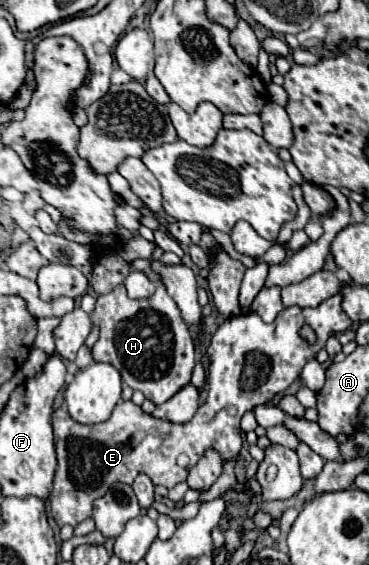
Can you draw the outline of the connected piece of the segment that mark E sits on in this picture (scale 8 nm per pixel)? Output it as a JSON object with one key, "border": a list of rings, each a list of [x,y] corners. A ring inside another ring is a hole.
{"border":[[[339,294],[319,304],[319,308],[287,308],[271,324],[265,324],[255,312],[227,318],[217,328],[207,348],[207,400],[187,424],[157,420],[133,402],[119,402],[111,418],[99,424],[79,424],[65,408],[57,408],[53,412],[57,470],[49,494],[49,508],[55,522],[59,526],[77,526],[91,516],[93,502],[111,490],[105,486],[115,486],[119,482],[133,484],[139,474],[147,474],[155,486],[161,484],[165,488],[185,482],[187,468],[179,466],[181,454],[189,458],[189,466],[195,466],[207,448],[217,450],[223,462],[237,462],[241,450],[239,422],[243,414],[269,404],[277,394],[283,394],[291,382],[299,378],[303,366],[325,348],[327,338],[331,334],[341,334],[351,326],[353,320],[343,312]],[[303,324],[315,328],[315,344],[307,344],[301,338],[299,330]],[[83,440],[91,440],[91,444],[79,444]]]}

